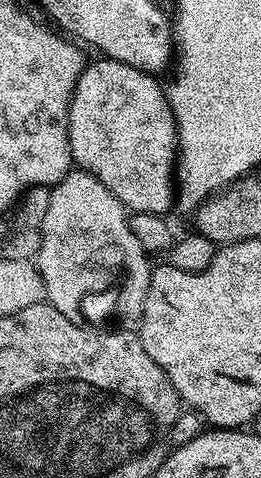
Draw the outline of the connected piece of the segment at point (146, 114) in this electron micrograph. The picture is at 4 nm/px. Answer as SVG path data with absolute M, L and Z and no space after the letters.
M97 57L97 60L90 62L85 71L79 77L79 81L73 90L73 99L69 103L69 144L73 154L73 162L82 171L94 175L100 183L107 185L111 193L130 212L142 211L142 213L155 213L165 215L168 207L172 208L175 203L175 168L177 166L177 126L173 120L173 114L169 109L169 103L165 100L165 93L162 84L157 84L152 74L147 71L140 71L131 65L123 65L114 59Z

